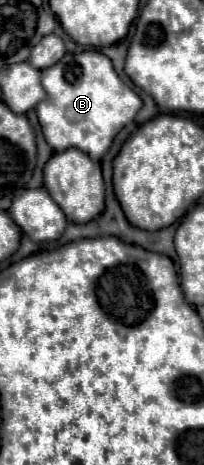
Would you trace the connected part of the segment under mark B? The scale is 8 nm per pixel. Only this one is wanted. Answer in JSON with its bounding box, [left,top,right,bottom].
[36,51,142,161]

